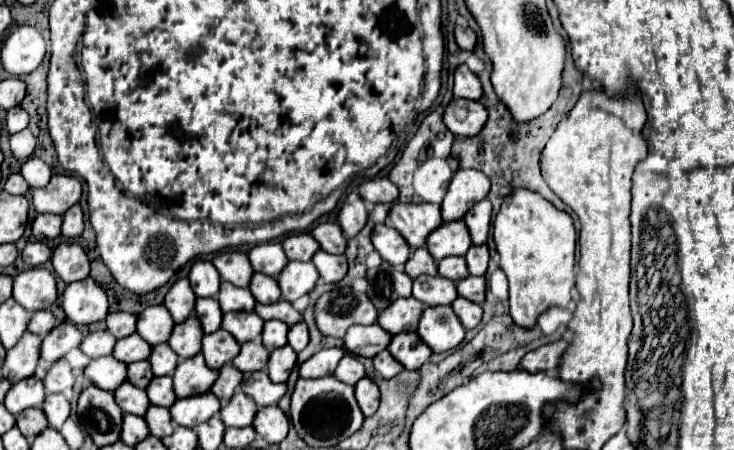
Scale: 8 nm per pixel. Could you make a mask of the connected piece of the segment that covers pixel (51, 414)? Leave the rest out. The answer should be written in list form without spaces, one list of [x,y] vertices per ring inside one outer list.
[[[46,395],[44,403],[42,403],[42,411],[46,413],[50,427],[60,429],[62,423],[70,415],[70,403],[64,395]]]

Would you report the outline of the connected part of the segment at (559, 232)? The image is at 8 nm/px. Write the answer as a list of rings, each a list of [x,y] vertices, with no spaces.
[[[514,189],[494,217],[492,235],[500,255],[500,269],[510,283],[510,317],[516,325],[532,327],[536,317],[550,305],[568,305],[574,289],[576,229],[566,211],[556,209],[540,193]]]

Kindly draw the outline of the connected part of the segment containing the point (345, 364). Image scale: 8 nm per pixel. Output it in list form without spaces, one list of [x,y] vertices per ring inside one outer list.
[[[344,355],[334,371],[334,377],[338,377],[346,385],[354,385],[356,381],[360,381],[364,377],[364,365],[356,357]]]

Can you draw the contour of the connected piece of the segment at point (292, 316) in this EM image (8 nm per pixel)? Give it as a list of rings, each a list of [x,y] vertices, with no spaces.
[[[284,299],[276,301],[276,303],[270,303],[270,305],[262,305],[262,303],[256,303],[254,305],[254,313],[258,313],[264,321],[270,321],[270,319],[278,319],[278,321],[284,321],[288,325],[294,325],[298,321],[302,321],[302,315]]]

